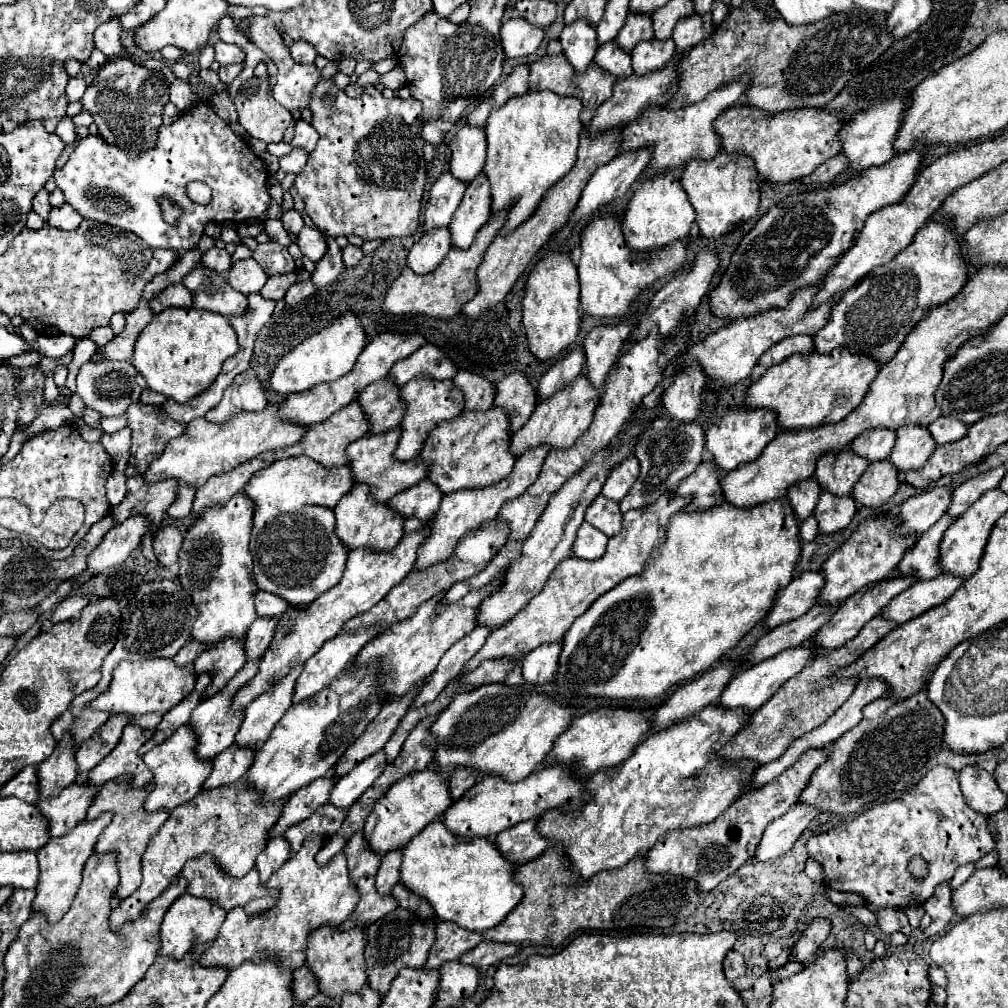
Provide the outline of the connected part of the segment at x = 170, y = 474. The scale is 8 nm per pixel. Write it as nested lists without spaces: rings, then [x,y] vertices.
[[[270,405],[260,413],[240,413],[230,421],[216,425],[206,419],[196,419],[188,423],[184,435],[168,441],[162,457],[152,461],[148,471],[142,475],[146,483],[156,483],[164,479],[176,479],[180,487],[202,487],[212,475],[228,473],[238,465],[250,461],[252,457],[270,451],[294,445],[302,439],[306,427],[298,427],[294,423],[284,423],[278,419],[278,405]]]

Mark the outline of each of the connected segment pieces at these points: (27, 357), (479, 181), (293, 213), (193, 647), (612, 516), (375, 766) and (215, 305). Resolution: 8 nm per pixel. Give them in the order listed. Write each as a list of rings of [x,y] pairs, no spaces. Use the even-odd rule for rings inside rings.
[[[28,351],[24,355],[16,355],[16,357],[8,359],[6,363],[10,363],[12,367],[36,367],[42,359],[44,359],[44,355],[40,355],[38,351],[34,351],[34,355],[32,355],[32,351]]]
[[[480,173],[464,191],[462,203],[454,213],[448,231],[452,235],[452,247],[468,249],[480,227],[490,219],[490,189],[488,179]]]
[[[290,209],[290,211],[284,211],[282,215],[282,223],[284,223],[284,229],[292,235],[298,235],[300,229],[304,227],[304,221],[302,221],[302,215],[296,211],[296,209]]]
[[[188,641],[180,651],[178,651],[178,655],[172,659],[176,665],[190,665],[200,653],[204,651],[204,645],[200,645],[198,641]]]
[[[598,495],[598,497],[588,505],[588,509],[586,509],[586,513],[584,513],[584,519],[586,519],[592,527],[604,531],[608,537],[618,535],[618,533],[622,531],[622,513],[620,513],[620,509],[618,509],[618,503],[606,499],[604,495]]]
[[[378,751],[370,757],[366,757],[352,773],[344,775],[330,791],[330,803],[338,809],[350,809],[354,801],[360,799],[360,795],[380,777],[380,773],[386,767],[386,757],[384,751]]]
[[[204,265],[194,267],[182,279],[182,283],[190,289],[196,309],[214,311],[224,317],[234,317],[234,315],[242,315],[244,309],[248,307],[246,295],[234,291],[220,273]]]

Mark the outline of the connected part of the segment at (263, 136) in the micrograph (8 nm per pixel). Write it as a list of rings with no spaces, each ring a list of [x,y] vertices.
[[[248,79],[234,97],[238,123],[264,143],[278,143],[292,123],[292,113],[274,97],[266,79]]]

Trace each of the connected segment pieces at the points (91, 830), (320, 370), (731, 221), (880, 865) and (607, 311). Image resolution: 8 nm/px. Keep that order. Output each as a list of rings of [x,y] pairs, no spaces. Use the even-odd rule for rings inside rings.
[[[102,813],[94,821],[80,821],[68,835],[50,839],[48,845],[44,845],[38,851],[40,875],[38,875],[38,885],[36,885],[36,897],[32,901],[32,911],[42,913],[48,923],[56,923],[66,913],[66,909],[72,905],[76,889],[80,885],[84,863],[92,855],[94,843],[98,841],[98,835],[104,831],[110,819],[112,819],[112,813]]]
[[[344,313],[334,321],[334,325],[308,337],[278,361],[270,377],[270,389],[274,389],[280,395],[288,395],[288,393],[306,391],[318,383],[336,381],[354,367],[364,345],[366,345],[366,335],[360,321],[352,313]]]
[[[718,153],[712,161],[688,161],[680,181],[696,211],[696,225],[704,239],[718,239],[732,231],[736,223],[744,223],[758,213],[758,173],[748,157]]]
[[[936,765],[910,793],[810,837],[806,847],[808,855],[822,865],[822,885],[832,891],[862,895],[870,911],[922,907],[940,883],[948,883],[954,877],[960,865],[976,863],[994,851],[994,839],[986,819],[986,815],[964,805],[956,771],[946,765]],[[912,857],[926,861],[926,877],[918,879],[908,871]]]
[[[596,217],[582,231],[580,249],[580,307],[586,315],[594,317],[618,317],[620,313],[626,313],[646,287],[650,287],[666,273],[678,271],[686,261],[686,245],[682,241],[676,241],[672,247],[664,247],[648,255],[630,251],[624,243],[620,221],[616,217]]]

